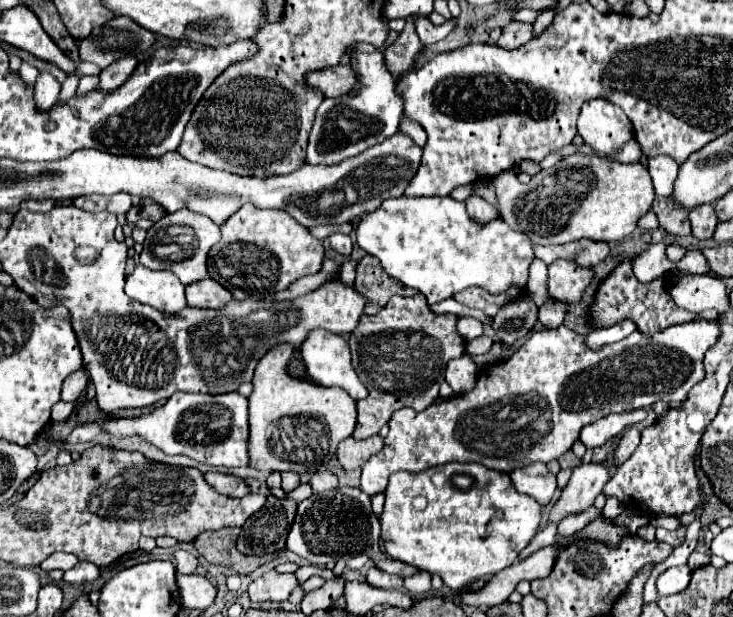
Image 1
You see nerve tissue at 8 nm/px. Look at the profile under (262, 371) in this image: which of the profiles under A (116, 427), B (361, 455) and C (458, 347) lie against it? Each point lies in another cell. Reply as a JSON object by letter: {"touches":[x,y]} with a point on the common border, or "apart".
{"A":{"touches":[248,431]},"B":{"touches":[339,443]},"C":{"touches":[355,419]}}

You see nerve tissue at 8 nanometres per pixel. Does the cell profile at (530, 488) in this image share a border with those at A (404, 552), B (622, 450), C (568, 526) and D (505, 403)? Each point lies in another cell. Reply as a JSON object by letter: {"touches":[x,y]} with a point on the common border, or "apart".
{"A":{"touches":[523,493]},"B":"apart","C":"apart","D":{"touches":[527,465]}}

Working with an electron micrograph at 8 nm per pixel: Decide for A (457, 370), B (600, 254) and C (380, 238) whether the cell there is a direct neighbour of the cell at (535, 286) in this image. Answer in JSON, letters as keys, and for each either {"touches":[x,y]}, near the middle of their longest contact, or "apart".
{"A":"apart","B":{"touches":[542,260]},"C":{"touches":[528,272]}}

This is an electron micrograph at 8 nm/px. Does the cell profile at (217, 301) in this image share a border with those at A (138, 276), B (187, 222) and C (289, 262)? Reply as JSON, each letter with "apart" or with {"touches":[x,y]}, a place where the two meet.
{"A":{"touches":[185,296]},"B":{"touches":[196,281]},"C":{"touches":[222,286]}}

